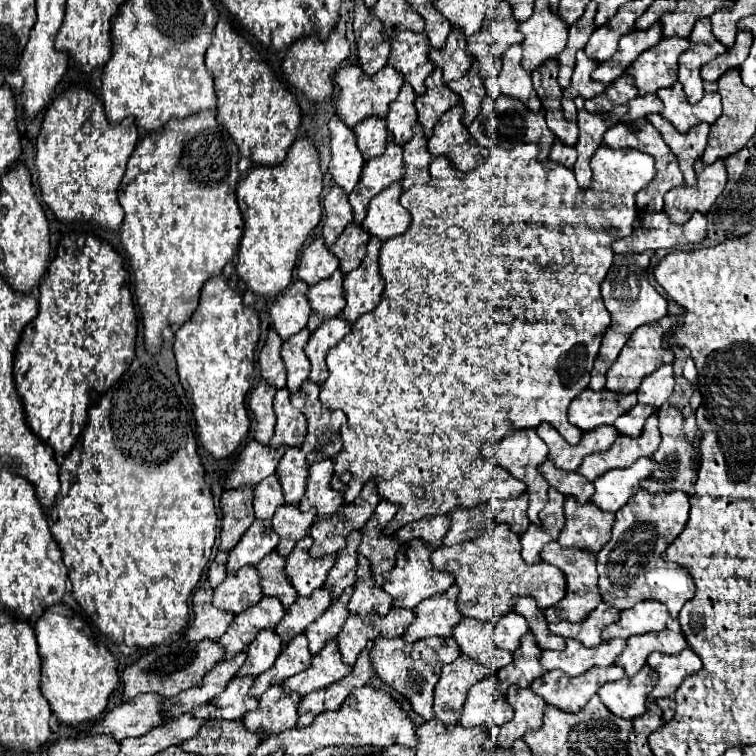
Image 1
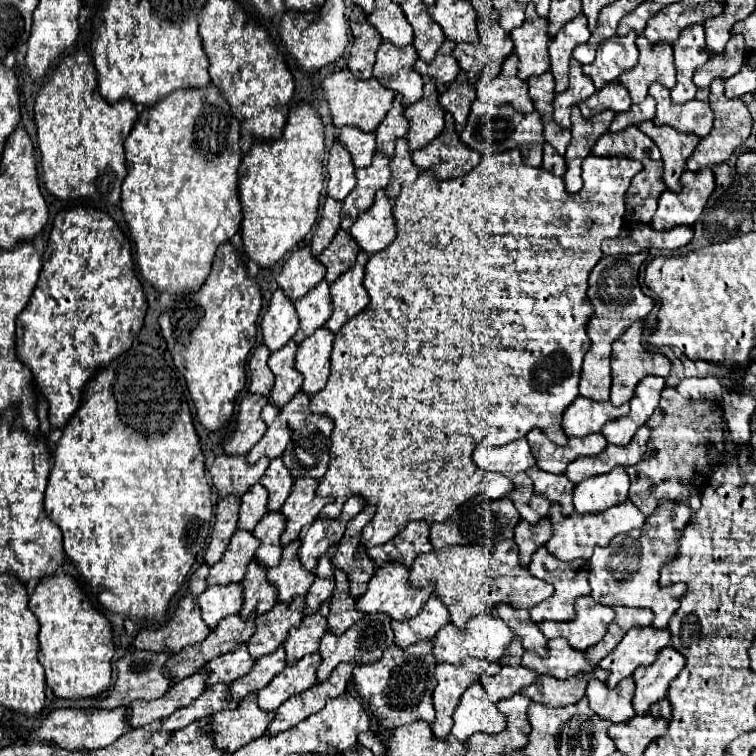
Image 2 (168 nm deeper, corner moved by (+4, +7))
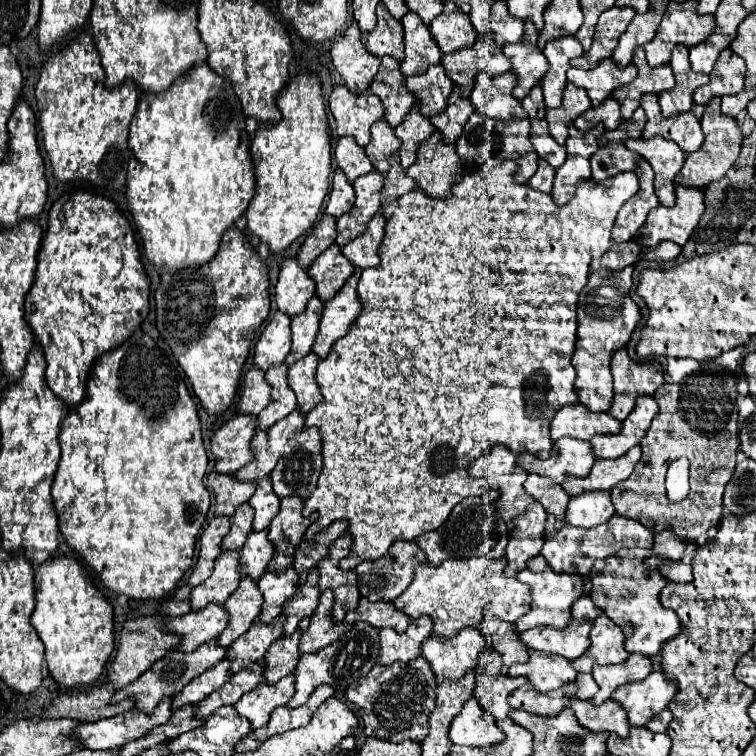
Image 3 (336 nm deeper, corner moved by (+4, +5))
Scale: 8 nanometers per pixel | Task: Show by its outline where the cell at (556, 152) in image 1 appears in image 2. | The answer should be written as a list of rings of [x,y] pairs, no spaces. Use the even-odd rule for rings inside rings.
[[[544,144],[544,160],[542,160],[542,166],[548,168],[556,176],[564,176],[564,172],[566,172],[564,156],[560,156],[550,144]]]

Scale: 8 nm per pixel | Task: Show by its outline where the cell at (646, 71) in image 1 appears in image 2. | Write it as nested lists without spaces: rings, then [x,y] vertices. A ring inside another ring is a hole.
[[[638,36],[636,46],[640,50],[638,66],[618,76],[618,82],[628,90],[632,104],[640,104],[648,96],[648,86],[652,82],[658,82],[666,88],[672,88],[676,84],[676,70],[670,44],[652,46],[644,36]]]

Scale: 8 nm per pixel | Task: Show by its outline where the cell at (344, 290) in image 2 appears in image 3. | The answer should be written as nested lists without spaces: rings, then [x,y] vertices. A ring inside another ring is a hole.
[[[354,268],[354,274],[346,280],[346,284],[338,290],[338,294],[324,304],[320,330],[312,346],[312,350],[320,358],[324,358],[330,352],[332,344],[350,330],[350,326],[356,322],[358,314],[362,312],[362,302],[356,292],[360,272],[362,272],[360,268]]]

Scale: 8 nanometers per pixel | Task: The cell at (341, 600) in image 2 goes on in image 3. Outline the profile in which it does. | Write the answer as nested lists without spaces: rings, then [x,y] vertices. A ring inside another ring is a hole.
[[[328,588],[322,590],[320,604],[310,618],[308,630],[302,634],[300,652],[318,652],[320,648],[336,642],[348,630],[344,622],[332,622],[332,602],[334,602],[332,590]]]

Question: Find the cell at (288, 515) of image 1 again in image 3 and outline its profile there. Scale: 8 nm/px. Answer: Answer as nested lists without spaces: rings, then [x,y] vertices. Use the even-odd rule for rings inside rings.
[[[250,532],[248,540],[244,542],[240,550],[242,560],[242,574],[250,576],[252,580],[258,580],[262,572],[268,568],[272,556],[274,556],[274,544],[268,540],[268,532]]]

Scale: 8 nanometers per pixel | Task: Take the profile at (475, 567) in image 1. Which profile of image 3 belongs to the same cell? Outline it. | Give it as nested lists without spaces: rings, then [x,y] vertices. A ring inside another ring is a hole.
[[[488,556],[446,560],[440,566],[420,564],[416,566],[412,584],[394,600],[394,604],[410,618],[428,614],[434,620],[434,634],[446,638],[456,636],[466,626],[480,626],[484,614],[498,616],[506,622],[516,622],[532,608],[532,590],[516,578],[508,578],[504,574],[506,564],[506,558],[494,560]]]

